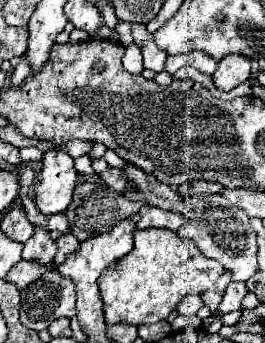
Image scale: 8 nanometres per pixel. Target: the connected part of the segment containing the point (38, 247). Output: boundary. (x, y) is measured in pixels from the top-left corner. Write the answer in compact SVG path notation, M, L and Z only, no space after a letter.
M34 226L32 238L24 244L22 258L24 260L40 260L40 262L48 264L54 260L56 252L58 252L58 246L50 238L50 230L42 228L42 226Z

